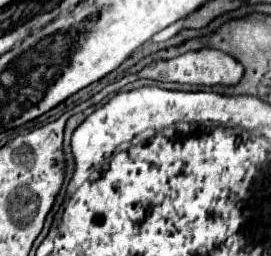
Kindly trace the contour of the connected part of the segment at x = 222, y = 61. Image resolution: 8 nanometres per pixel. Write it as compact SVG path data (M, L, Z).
M202 49L202 51L190 51L184 53L180 57L174 57L170 61L158 61L152 63L150 67L144 67L140 73L136 75L128 75L118 83L112 83L108 87L104 87L98 95L94 95L94 103L100 103L104 97L108 97L110 93L118 91L120 87L124 87L126 83L132 83L136 79L154 79L154 81L162 81L162 83L186 83L186 85L206 85L206 87L214 87L214 85L238 85L242 81L244 75L244 67L242 63L238 63L234 57L230 57L224 51L216 51L216 49Z

